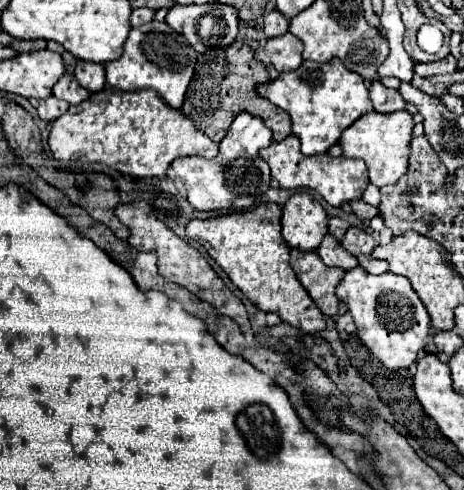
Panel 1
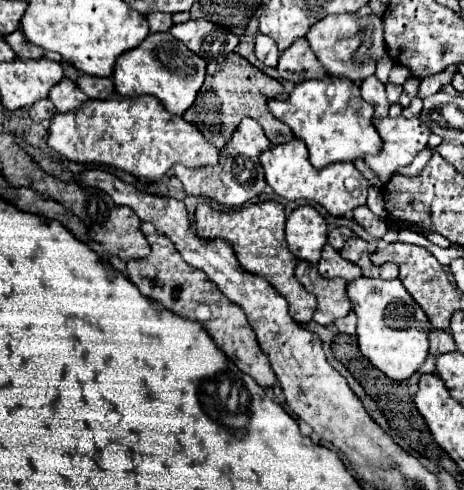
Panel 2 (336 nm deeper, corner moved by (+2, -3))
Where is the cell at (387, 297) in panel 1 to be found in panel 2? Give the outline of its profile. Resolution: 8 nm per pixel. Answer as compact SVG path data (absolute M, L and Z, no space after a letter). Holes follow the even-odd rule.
M358 278L348 284L348 298L352 300L352 310L358 316L358 346L360 352L370 360L370 364L374 364L374 368L382 370L388 378L396 382L402 382L418 372L428 356L430 322L424 310L402 286L402 282L398 278Z

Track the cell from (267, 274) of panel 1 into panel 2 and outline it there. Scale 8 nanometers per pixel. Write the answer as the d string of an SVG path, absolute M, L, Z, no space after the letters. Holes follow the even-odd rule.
M260 202L252 204L246 208L236 208L236 210L214 210L208 204L198 204L196 208L196 230L202 238L224 238L234 246L234 252L238 256L238 262L242 264L244 270L262 276L268 280L276 292L286 298L290 316L298 324L306 324L314 310L316 310L316 298L304 290L304 286L298 284L294 278L294 268L298 264L298 258L288 250L286 236L284 236L284 224L286 224L286 214L284 206L278 202Z

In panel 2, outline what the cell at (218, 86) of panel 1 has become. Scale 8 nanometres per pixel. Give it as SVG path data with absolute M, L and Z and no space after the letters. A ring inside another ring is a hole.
M232 52L222 62L210 62L208 64L206 80L204 80L192 108L188 108L188 112L184 112L184 118L190 124L194 124L196 128L200 128L200 132L206 136L206 140L210 144L214 144L216 148L224 148L230 142L236 126L246 116L260 122L260 126L264 128L264 132L272 144L284 144L284 142L290 142L294 138L292 130L268 112L266 102L270 98L286 100L286 96L288 94L278 80L266 76L264 72L254 68L248 60L244 60L242 56Z

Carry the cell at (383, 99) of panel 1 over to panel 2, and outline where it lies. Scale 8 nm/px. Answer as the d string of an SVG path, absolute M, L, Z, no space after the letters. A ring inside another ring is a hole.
M370 76L368 80L364 80L364 82L360 84L360 92L362 92L362 98L374 106L378 118L388 116L388 106L390 106L390 102L388 102L388 98L386 98L384 84L382 84L376 76Z

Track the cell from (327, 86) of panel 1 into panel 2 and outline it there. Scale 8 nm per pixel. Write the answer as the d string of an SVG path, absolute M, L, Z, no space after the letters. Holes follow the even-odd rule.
M326 76L322 80L300 82L300 84L296 84L296 88L292 90L292 94L286 100L282 100L282 102L280 100L268 100L268 108L280 122L290 126L290 130L294 132L296 138L306 142L310 162L316 168L324 168L324 166L334 164L334 162L362 160L366 154L378 154L382 150L382 138L372 124L374 108L372 108L372 104L362 100L360 88L352 80L344 80L338 76Z

